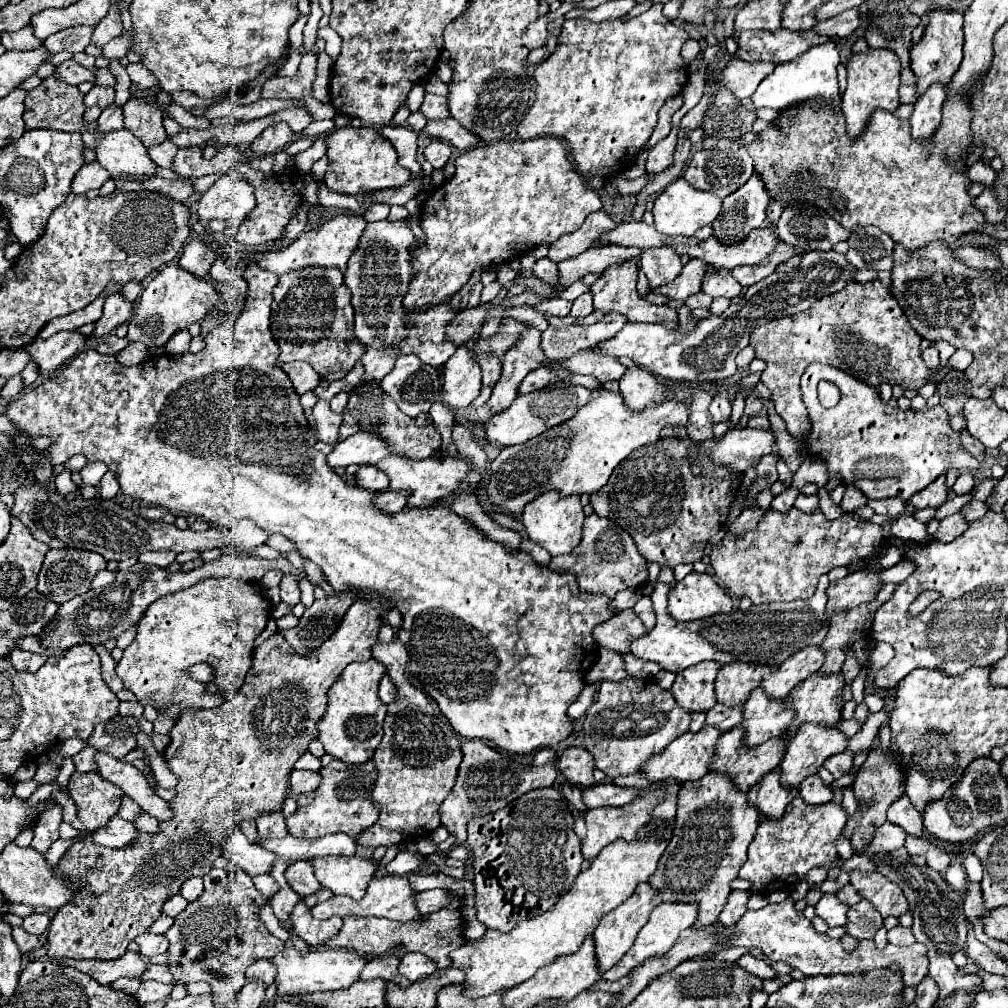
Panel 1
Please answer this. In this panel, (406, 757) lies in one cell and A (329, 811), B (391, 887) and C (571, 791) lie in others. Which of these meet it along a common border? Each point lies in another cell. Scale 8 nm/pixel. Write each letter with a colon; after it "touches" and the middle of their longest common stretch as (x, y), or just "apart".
A: touches (372, 799)
B: apart
C: apart

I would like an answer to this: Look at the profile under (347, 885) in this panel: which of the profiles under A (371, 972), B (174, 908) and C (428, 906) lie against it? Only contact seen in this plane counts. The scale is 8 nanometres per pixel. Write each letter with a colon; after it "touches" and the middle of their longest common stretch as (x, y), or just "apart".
A: apart
B: apart
C: apart

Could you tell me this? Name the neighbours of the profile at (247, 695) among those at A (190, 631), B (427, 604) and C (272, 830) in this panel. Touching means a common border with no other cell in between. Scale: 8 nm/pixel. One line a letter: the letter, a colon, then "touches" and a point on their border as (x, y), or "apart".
A: touches (226, 697)
B: touches (376, 596)
C: touches (267, 813)

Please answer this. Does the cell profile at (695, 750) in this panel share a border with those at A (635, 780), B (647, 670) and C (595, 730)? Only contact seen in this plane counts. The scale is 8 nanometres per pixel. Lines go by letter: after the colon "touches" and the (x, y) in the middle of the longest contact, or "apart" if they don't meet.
A: touches (645, 777)
B: apart
C: touches (661, 750)

